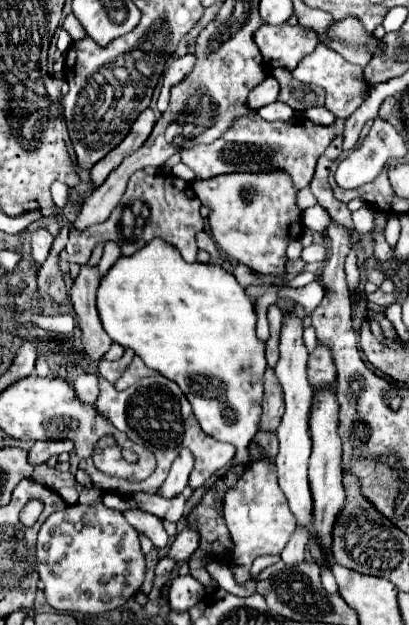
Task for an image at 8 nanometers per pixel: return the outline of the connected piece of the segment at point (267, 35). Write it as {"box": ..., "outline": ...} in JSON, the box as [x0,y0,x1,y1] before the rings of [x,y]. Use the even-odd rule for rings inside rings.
{"box":[255,25,317,71],"outline":[[[263,25],[255,33],[255,41],[263,53],[267,67],[283,67],[293,71],[297,63],[317,47],[317,33],[303,25]]]}

